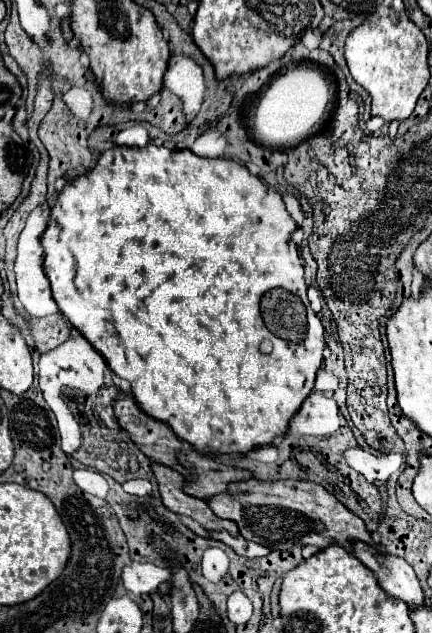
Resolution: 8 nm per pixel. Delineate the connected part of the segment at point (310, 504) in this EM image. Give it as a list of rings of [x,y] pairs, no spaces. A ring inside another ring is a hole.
[[[256,478],[242,480],[228,486],[228,492],[216,494],[206,500],[218,518],[226,518],[238,524],[240,534],[246,540],[264,544],[272,550],[290,550],[294,546],[314,544],[320,550],[338,544],[352,552],[350,540],[364,540],[376,546],[364,526],[364,522],[342,506],[330,492],[310,480],[282,480],[262,482]]]

